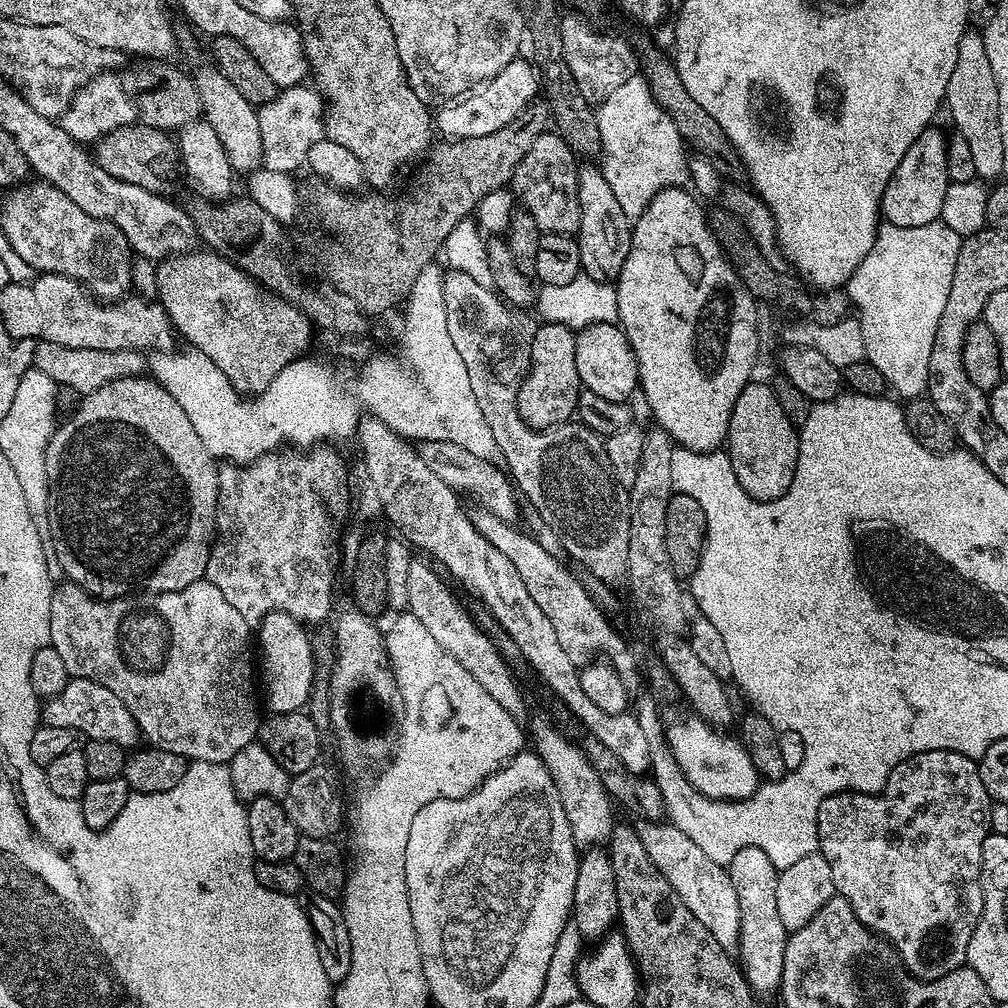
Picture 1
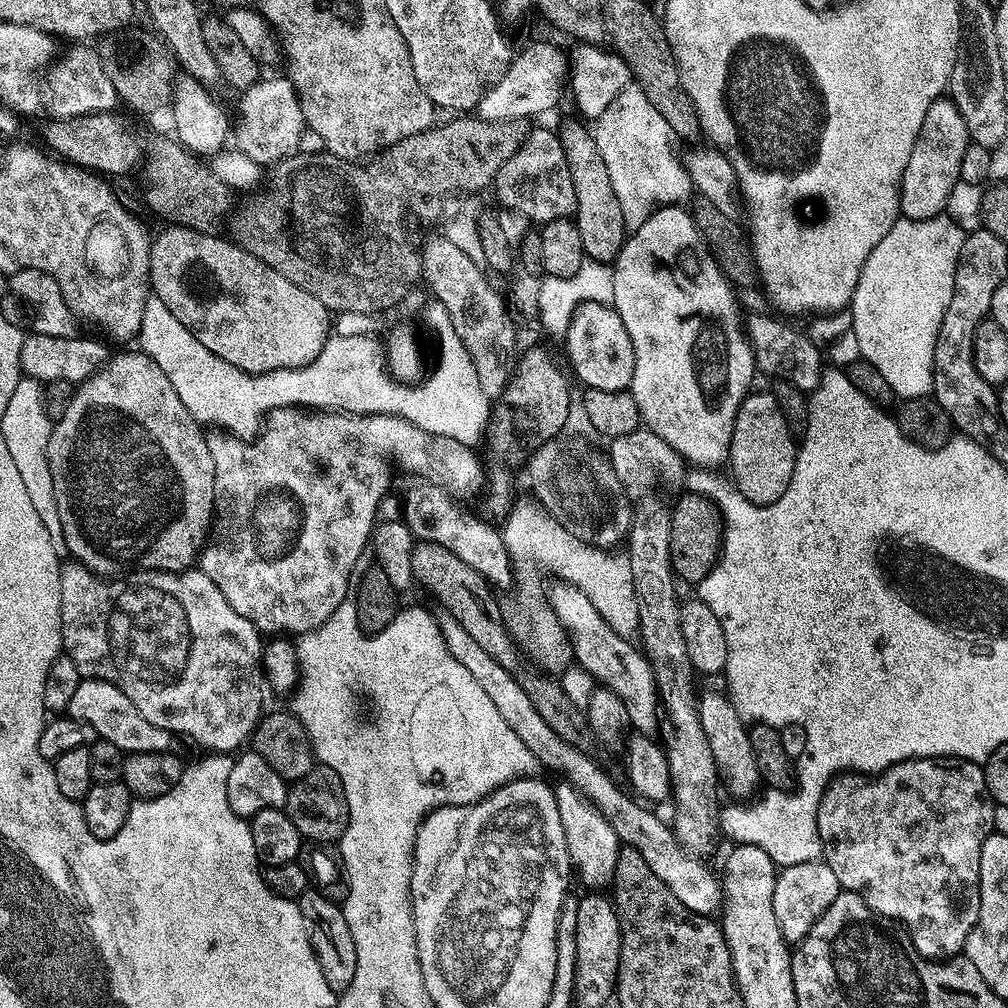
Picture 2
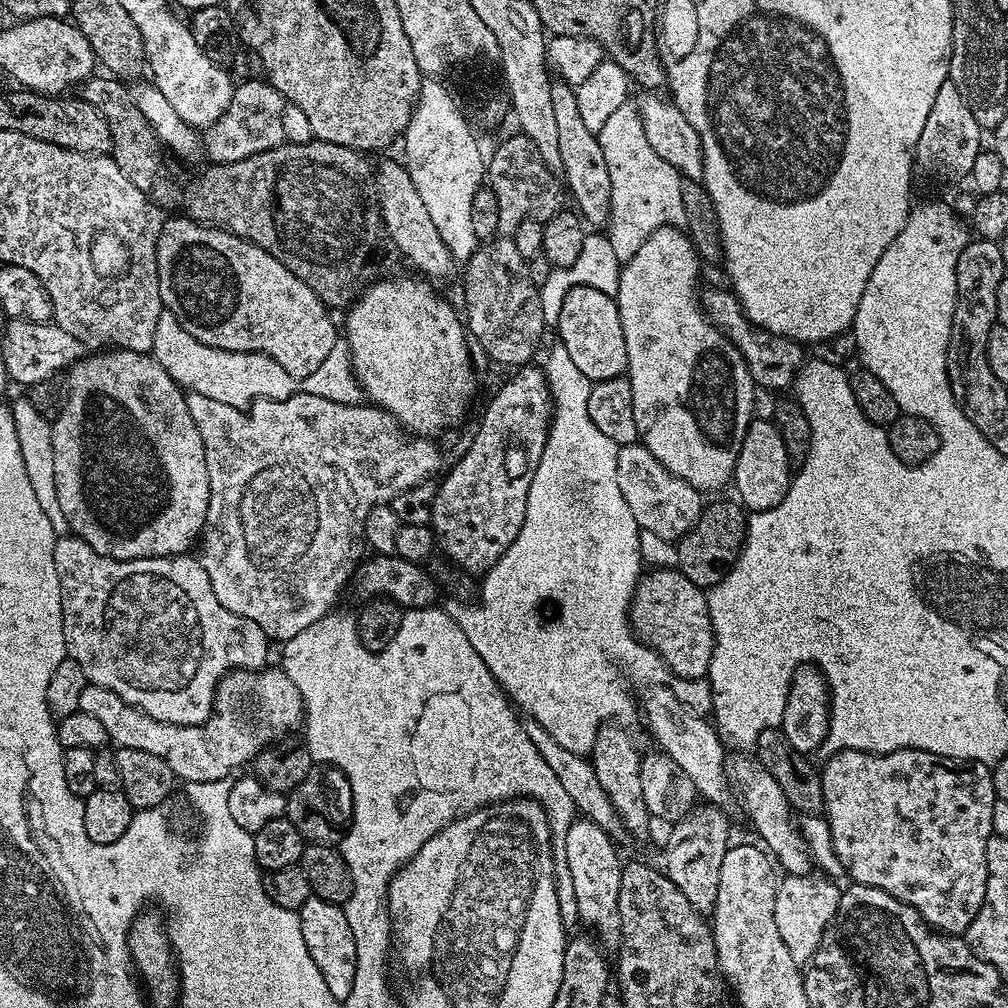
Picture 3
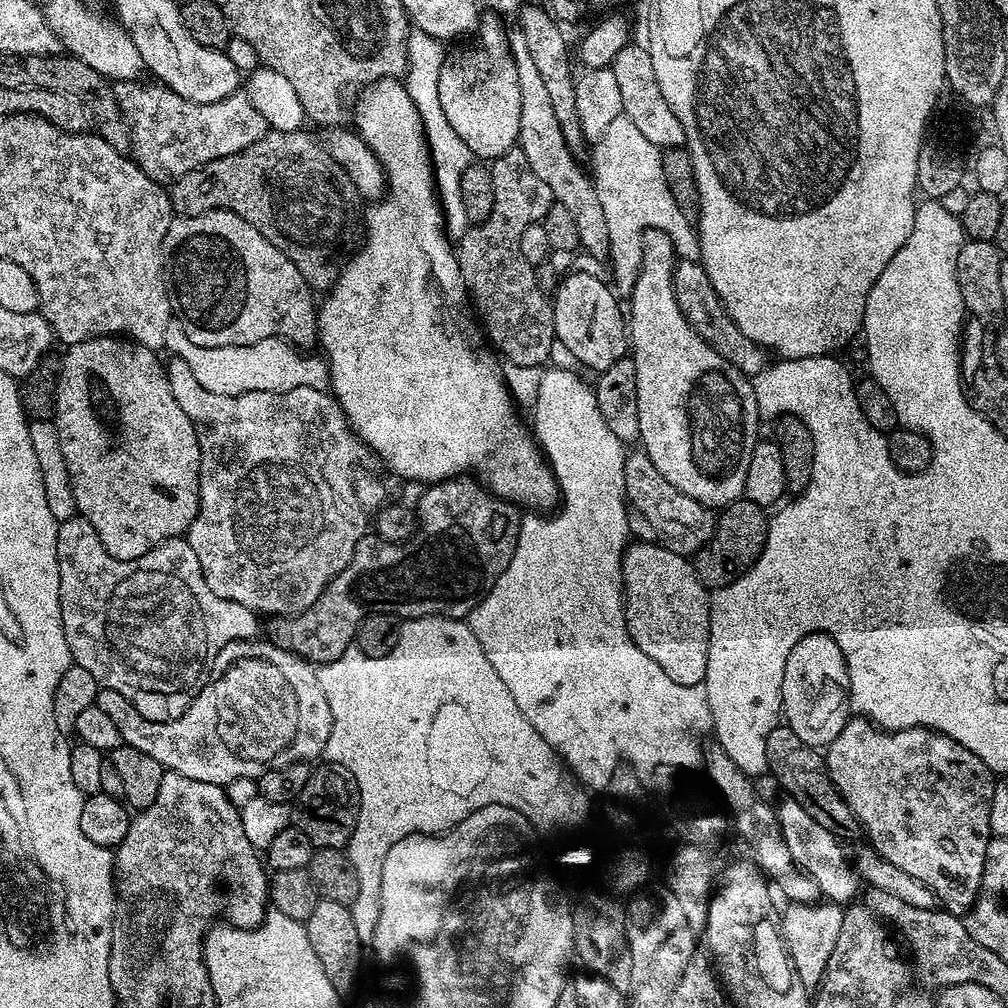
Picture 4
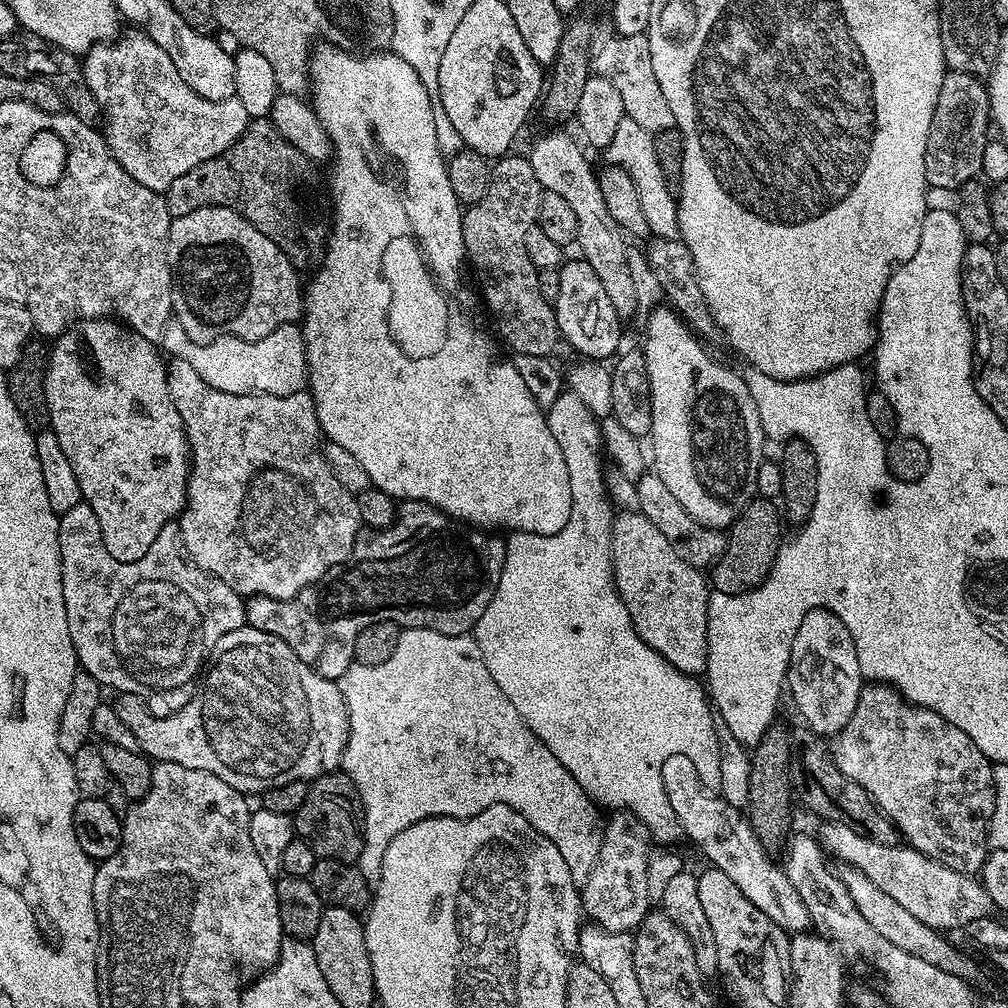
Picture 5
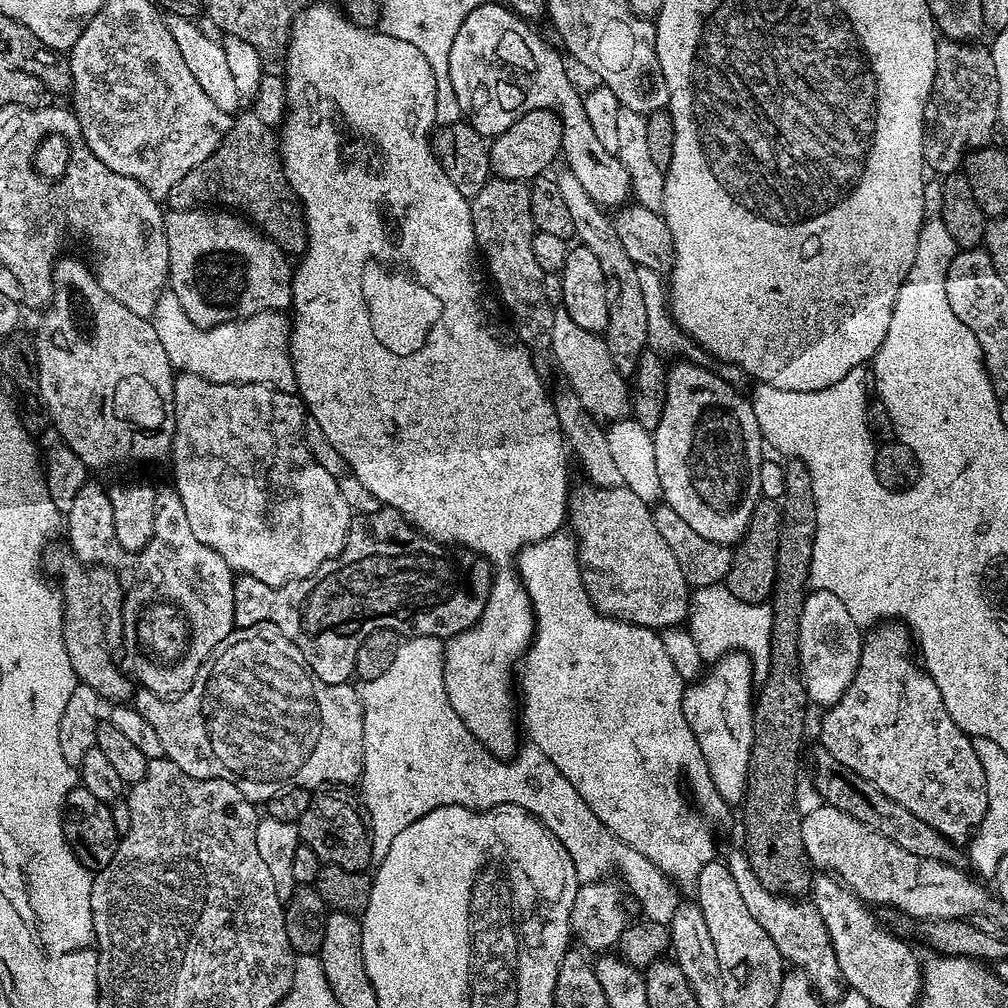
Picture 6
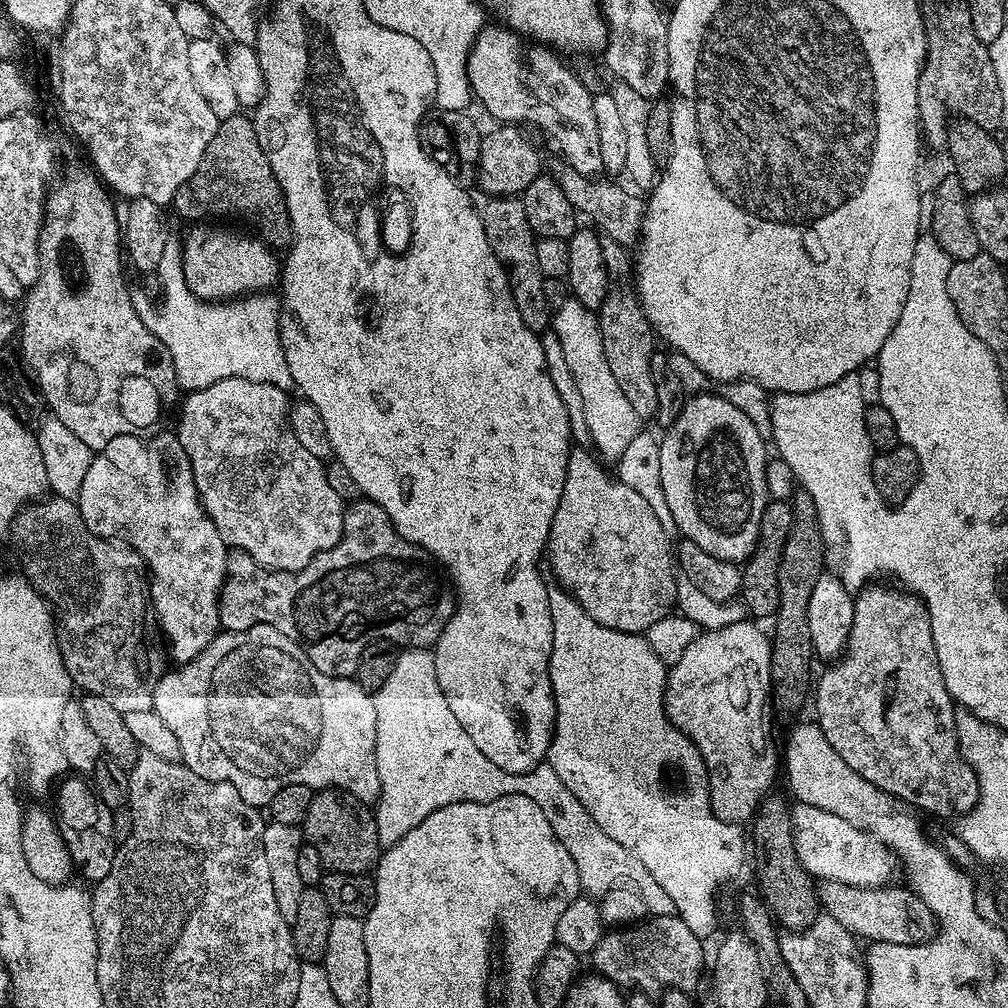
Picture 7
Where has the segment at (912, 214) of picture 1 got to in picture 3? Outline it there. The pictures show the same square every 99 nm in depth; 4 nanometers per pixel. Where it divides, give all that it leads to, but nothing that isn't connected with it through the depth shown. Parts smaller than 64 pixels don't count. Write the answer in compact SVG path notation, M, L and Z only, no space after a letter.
M945 80L934 98L934 106L930 106L930 114L926 118L926 126L922 126L922 134L918 134L918 142L914 149L914 168L928 180L956 180L959 176L967 177L974 166L974 160L982 151L980 145L982 129L974 122L974 114L970 114L970 106L958 94L958 86L952 80Z

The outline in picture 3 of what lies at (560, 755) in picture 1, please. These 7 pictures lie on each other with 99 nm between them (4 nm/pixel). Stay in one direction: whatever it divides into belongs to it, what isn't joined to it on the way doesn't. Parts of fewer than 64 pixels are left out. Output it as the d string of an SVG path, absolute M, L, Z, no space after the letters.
M578 818L566 830L566 860L570 866L570 878L574 878L574 895L578 901L578 914L580 924L585 929L591 930L601 945L608 950L619 949L620 931L622 930L622 918L618 918L618 890L622 886L622 859L616 853L617 841L610 839L606 830L598 826L593 820Z

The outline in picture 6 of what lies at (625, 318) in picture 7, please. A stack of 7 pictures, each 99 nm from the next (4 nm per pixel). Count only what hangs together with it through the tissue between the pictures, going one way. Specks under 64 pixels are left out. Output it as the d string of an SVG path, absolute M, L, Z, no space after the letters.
M567 170L555 177L556 185L562 194L566 206L570 209L570 219L574 222L575 239L585 244L598 258L602 266L602 274L606 278L606 302L608 303L608 324L602 333L606 346L610 350L610 358L614 358L614 366L618 366L621 376L631 378L636 375L638 358L648 348L646 334L646 301L642 298L642 286L638 286L636 263L626 254L622 242L618 242L618 234L614 234L614 226L609 213L586 194L586 190L578 183L578 178Z

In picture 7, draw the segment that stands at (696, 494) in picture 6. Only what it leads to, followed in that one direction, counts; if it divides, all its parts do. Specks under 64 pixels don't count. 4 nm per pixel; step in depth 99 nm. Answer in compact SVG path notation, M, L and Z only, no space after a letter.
M712 392L692 394L683 401L676 421L667 425L663 433L662 450L662 490L674 514L676 532L681 537L700 546L715 558L733 562L744 562L755 553L756 539L762 536L760 523L762 514L770 499L766 486L765 437L726 398L715 396Z

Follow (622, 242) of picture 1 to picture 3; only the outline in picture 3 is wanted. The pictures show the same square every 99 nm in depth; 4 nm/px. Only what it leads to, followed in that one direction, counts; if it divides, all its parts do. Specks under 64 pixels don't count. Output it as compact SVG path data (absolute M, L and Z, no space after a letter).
M553 83L550 103L558 129L558 150L562 154L560 170L571 199L573 196L576 202L575 211L589 229L603 229L610 218L610 170L606 170L606 154L602 154L600 137L585 126L573 85Z

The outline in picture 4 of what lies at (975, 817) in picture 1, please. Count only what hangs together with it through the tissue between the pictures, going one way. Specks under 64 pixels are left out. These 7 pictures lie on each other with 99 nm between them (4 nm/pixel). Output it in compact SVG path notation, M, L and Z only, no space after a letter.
M852 718L840 734L826 747L826 761L829 778L833 786L845 800L846 806L850 808L859 821L862 832L868 835L871 851L876 852L890 866L898 866L898 870L904 870L918 882L922 882L936 895L939 907L946 912L953 912L956 916L963 917L972 911L972 906L976 902L976 896L980 893L980 883L984 873L984 863L986 862L986 846L988 841L993 839L990 830L990 810L992 809L992 789L994 787L994 773L978 758L978 754L970 754L966 746L954 742L949 736L943 736L941 732L933 732L931 728L907 728L897 732L886 732L882 728L876 727L871 720L863 718Z

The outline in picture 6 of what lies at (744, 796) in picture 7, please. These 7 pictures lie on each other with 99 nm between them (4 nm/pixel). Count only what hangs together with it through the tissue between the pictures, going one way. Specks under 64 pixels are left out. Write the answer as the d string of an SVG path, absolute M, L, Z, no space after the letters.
M728 652L721 660L715 661L701 675L699 680L691 681L684 689L682 712L686 714L686 722L690 722L690 730L694 730L694 738L702 750L702 758L706 758L706 766L710 766L710 778L714 778L714 786L718 786L718 794L722 794L722 798L729 806L739 805L743 801L744 793L748 790L748 767L750 766L752 747L754 746L754 722L752 721L754 715L754 686L752 690L752 680L754 681L754 673L752 671L752 660L750 657L744 652Z

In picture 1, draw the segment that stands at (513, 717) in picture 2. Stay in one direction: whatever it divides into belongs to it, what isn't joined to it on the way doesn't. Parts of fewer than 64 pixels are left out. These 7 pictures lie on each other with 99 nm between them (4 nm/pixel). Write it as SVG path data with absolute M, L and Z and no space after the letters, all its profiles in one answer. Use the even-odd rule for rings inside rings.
M413 558L410 562L410 578L406 582L406 594L408 595L407 611L434 637L434 642L450 654L461 666L470 673L471 677L484 687L488 694L503 710L508 711L515 718L523 717L524 696L512 677L509 661L497 648L493 637L487 636L474 621L468 617L467 612L460 606L455 594L448 589L449 581L427 559ZM644 822L638 831L642 838L642 846L646 846L646 854L650 854L650 862L658 866L658 870L674 886L678 898L686 902L690 914L718 938L724 948L735 949L740 942L740 911L738 910L738 894L734 894L734 882L730 878L727 867L718 862L710 862L702 849L676 825L669 822Z

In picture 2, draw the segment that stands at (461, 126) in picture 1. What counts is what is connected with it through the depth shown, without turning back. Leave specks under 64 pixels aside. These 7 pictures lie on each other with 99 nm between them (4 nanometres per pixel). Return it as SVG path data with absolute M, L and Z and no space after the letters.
M540 40L537 44L528 44L521 52L513 55L506 74L500 81L485 92L478 105L481 120L528 120L548 112L560 100L560 91L565 91L570 76L570 60L556 44L547 44Z

